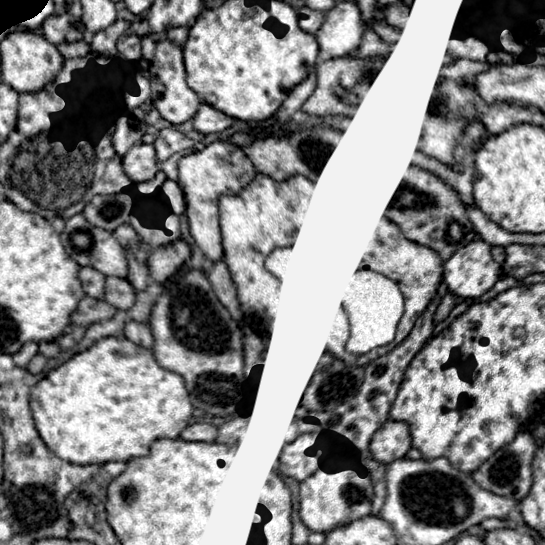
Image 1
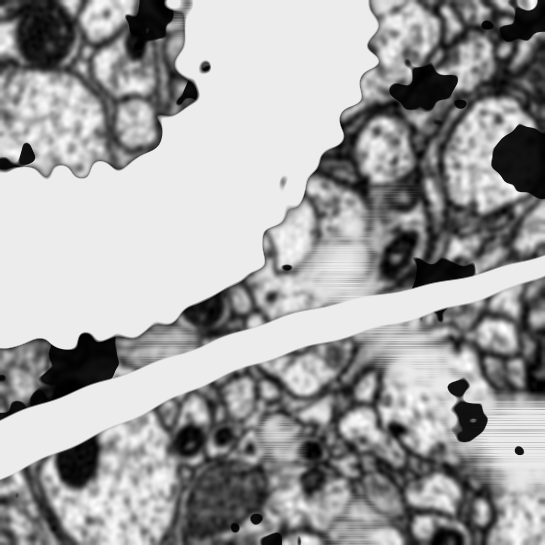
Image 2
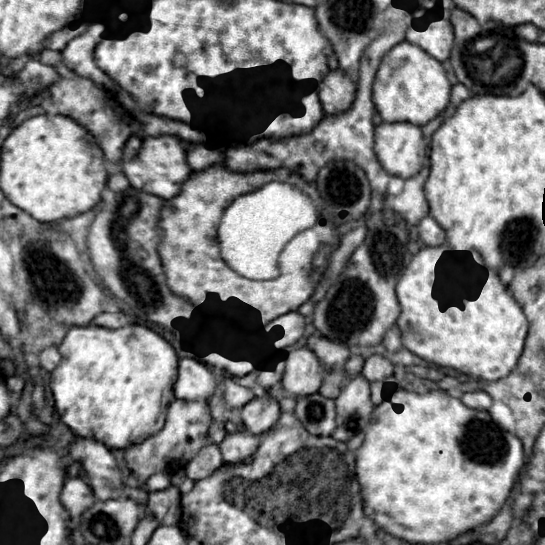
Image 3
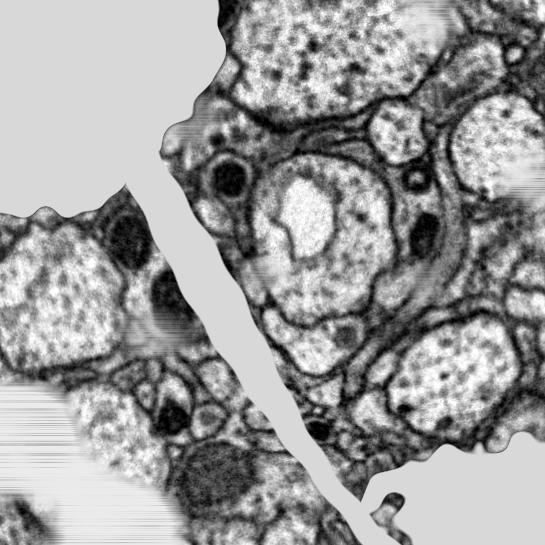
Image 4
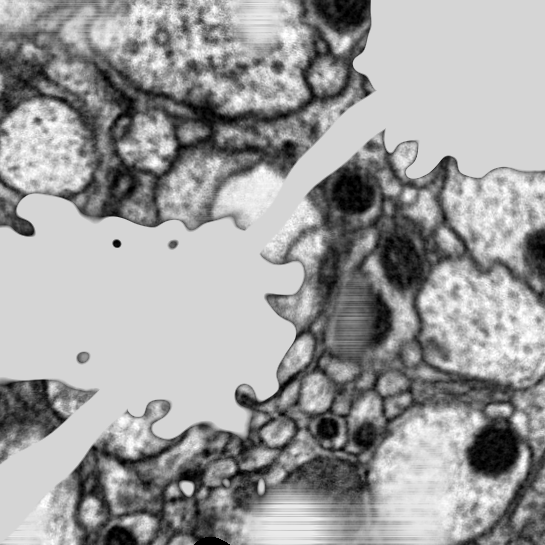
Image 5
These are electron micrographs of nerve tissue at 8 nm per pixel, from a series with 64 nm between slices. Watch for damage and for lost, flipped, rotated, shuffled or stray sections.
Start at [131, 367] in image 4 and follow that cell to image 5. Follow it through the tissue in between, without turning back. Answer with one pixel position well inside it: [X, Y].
[423, 394]

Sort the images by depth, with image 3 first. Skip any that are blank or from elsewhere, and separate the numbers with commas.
3, 5, 1, 2, 4

